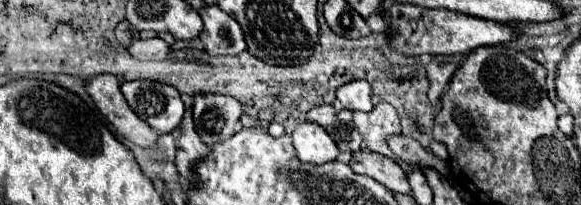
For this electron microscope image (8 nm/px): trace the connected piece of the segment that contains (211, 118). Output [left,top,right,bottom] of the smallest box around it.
[194,93,242,145]

